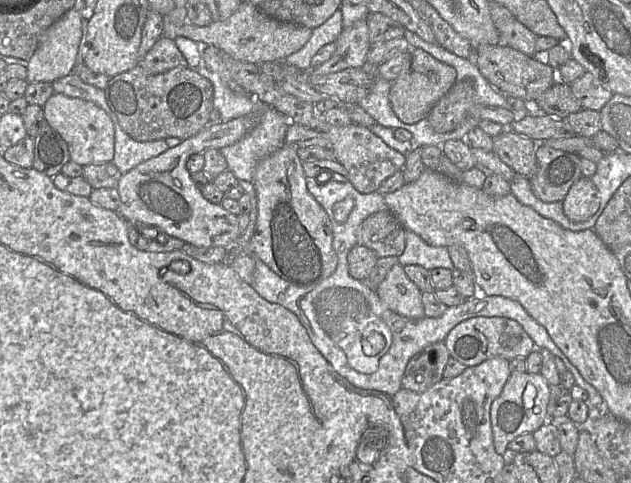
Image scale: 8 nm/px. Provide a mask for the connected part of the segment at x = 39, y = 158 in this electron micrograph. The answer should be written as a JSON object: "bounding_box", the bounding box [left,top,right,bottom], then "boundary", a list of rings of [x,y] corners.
{"bounding_box":[32,123,70,178],"boundary":[[[44,123],[34,137],[32,167],[52,178],[68,161],[70,154],[67,143],[48,123]]]}

